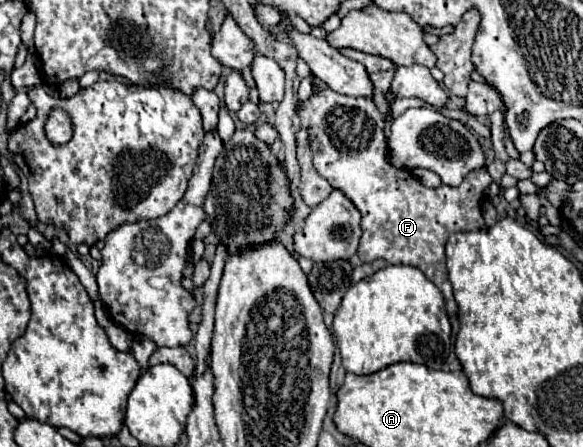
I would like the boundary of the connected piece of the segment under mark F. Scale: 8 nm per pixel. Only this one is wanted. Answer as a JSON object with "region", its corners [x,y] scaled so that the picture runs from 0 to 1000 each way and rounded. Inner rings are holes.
{"region":[[[542,177],[542,204],[535,204],[532,221],[515,226],[508,221],[508,262],[511,284],[525,284],[532,293],[532,338],[539,378],[573,418],[593,432],[593,441],[611,459],[621,477],[621,530],[614,553],[614,575],[621,588],[638,588],[642,579],[659,579],[669,593],[707,593],[720,602],[755,651],[765,673],[765,696],[782,696],[782,673],[775,660],[775,638],[765,606],[765,575],[762,548],[772,521],[779,517],[816,517],[830,508],[827,485],[827,454],[830,454],[830,423],[844,409],[834,378],[806,383],[799,400],[786,418],[758,414],[751,423],[727,418],[703,383],[679,378],[666,365],[666,311],[659,302],[659,262],[642,235],[638,221],[628,217],[600,217],[573,208],[552,181]]]}

